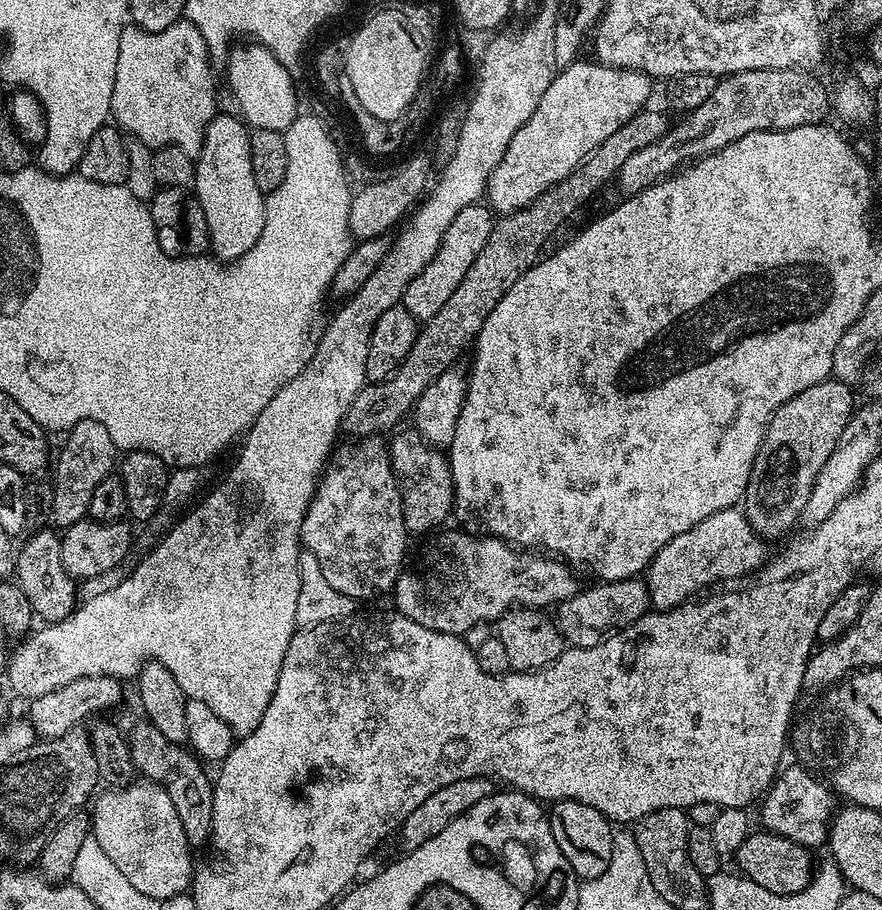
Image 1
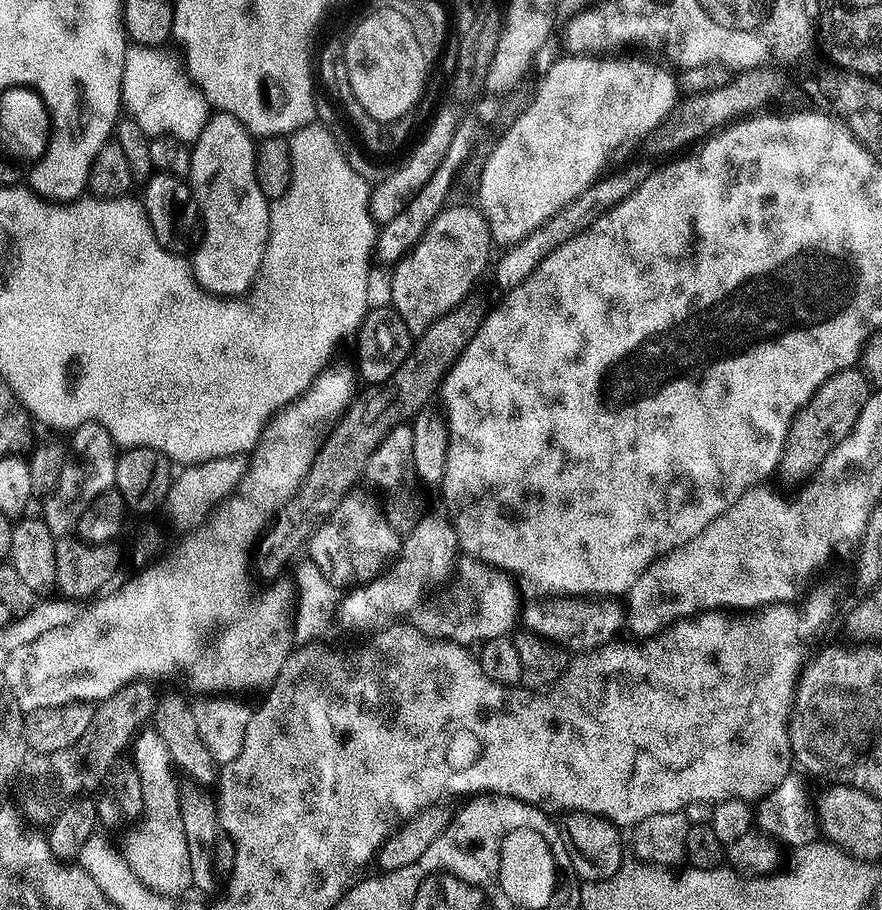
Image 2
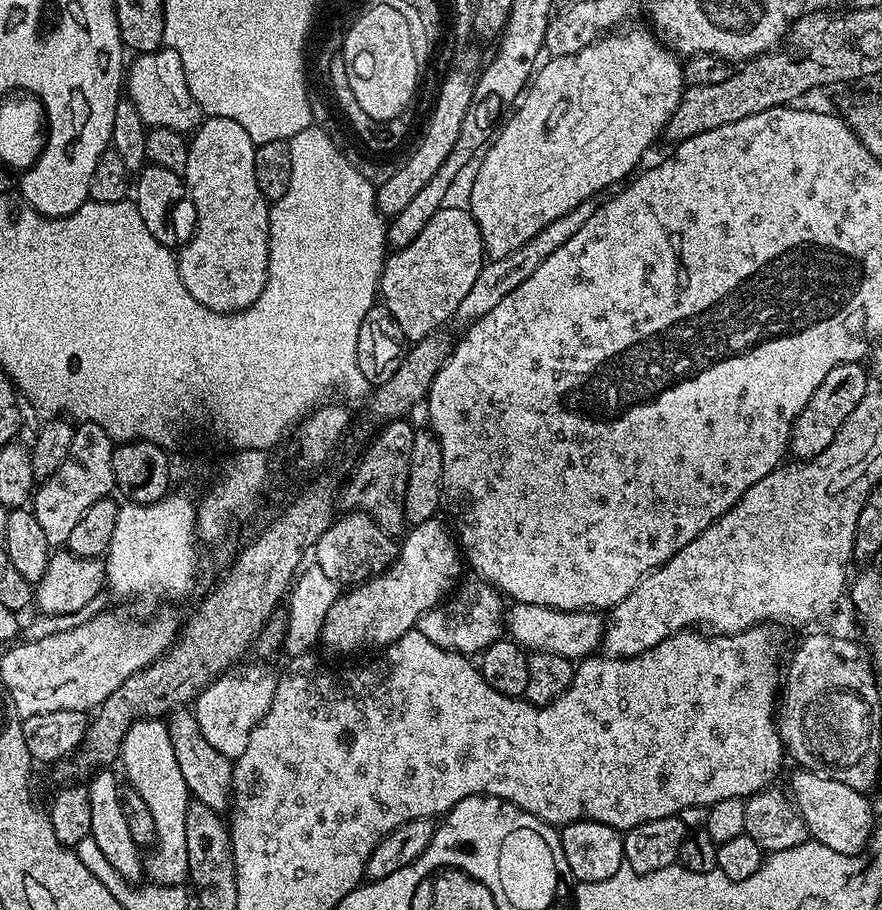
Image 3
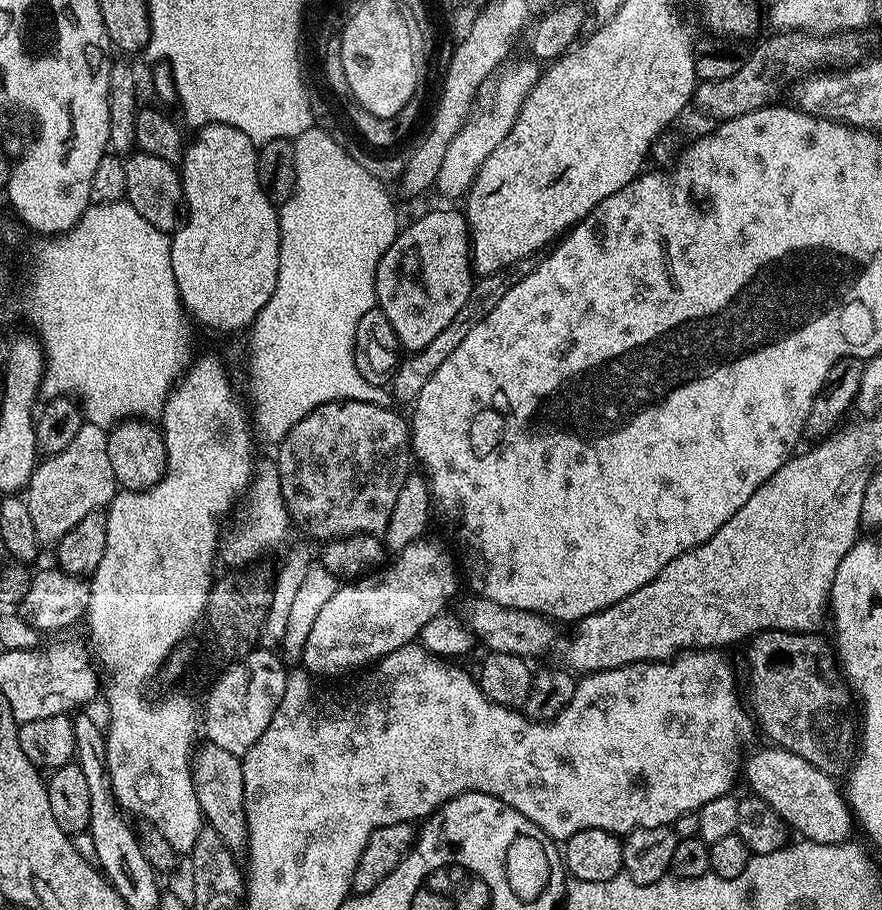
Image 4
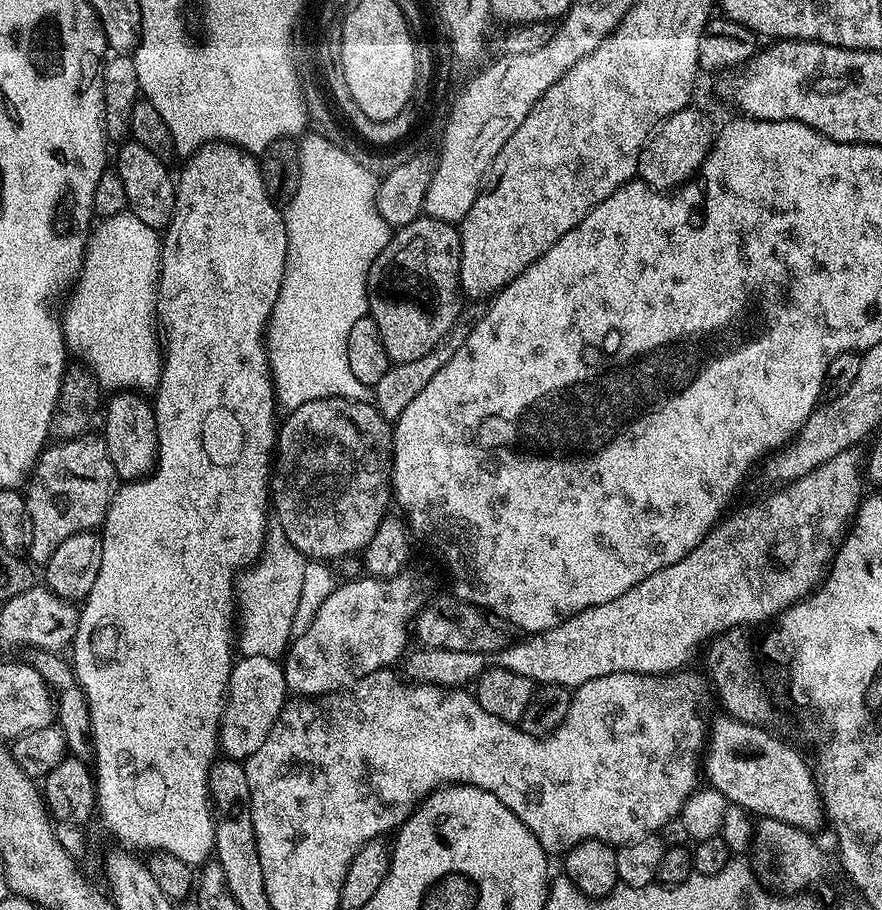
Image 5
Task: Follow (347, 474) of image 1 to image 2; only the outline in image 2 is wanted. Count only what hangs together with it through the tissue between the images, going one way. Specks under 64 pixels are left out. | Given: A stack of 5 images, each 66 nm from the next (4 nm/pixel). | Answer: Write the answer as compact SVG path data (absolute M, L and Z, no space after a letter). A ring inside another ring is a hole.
M349 491L347 496L342 497L334 505L332 511L312 529L306 545L307 559L316 563L321 574L339 590L351 590L362 584L368 584L371 580L377 580L396 559L402 543L401 533L397 532L396 527L388 521L381 501L379 504L374 497L356 491Z

